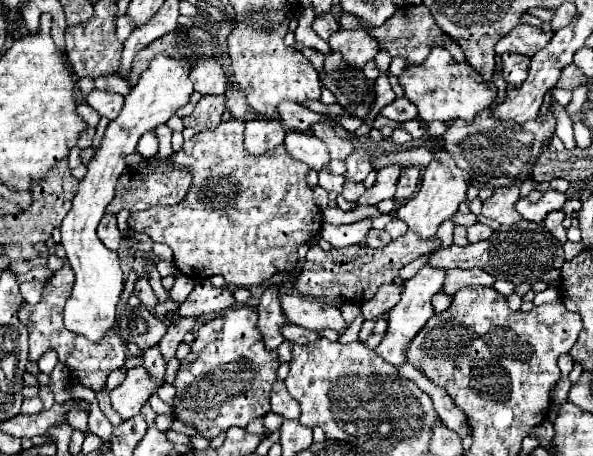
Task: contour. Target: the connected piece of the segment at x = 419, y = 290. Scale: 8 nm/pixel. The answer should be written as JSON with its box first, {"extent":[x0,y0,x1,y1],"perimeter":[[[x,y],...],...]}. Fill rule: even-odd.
{"extent":[375,266,445,366],"perimeter":[[[425,266],[421,268],[411,280],[407,280],[403,284],[403,292],[401,292],[401,300],[395,304],[395,308],[389,310],[389,326],[387,326],[387,334],[383,338],[383,342],[375,348],[375,352],[387,360],[393,366],[399,366],[405,362],[405,346],[411,342],[411,336],[415,336],[415,332],[419,332],[419,328],[423,328],[423,324],[435,314],[431,298],[443,290],[443,282],[445,282],[445,270],[441,268],[433,268],[433,266]]]}

